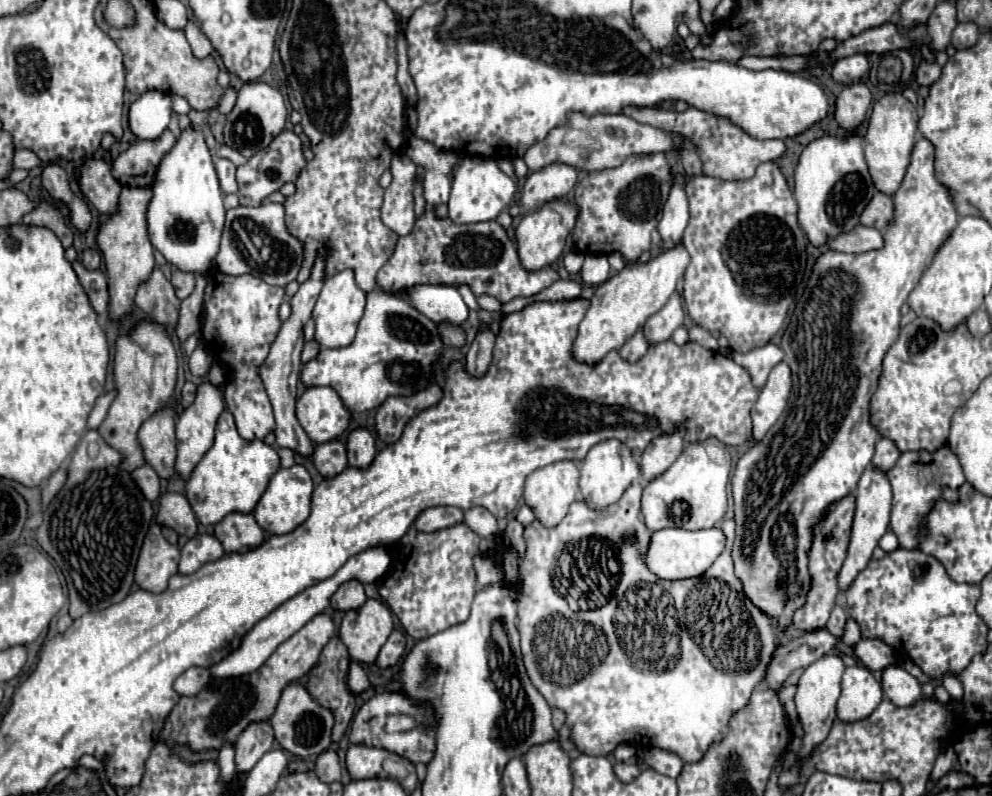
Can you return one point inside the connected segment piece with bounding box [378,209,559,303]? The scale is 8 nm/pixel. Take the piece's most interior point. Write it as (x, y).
(438, 251)

